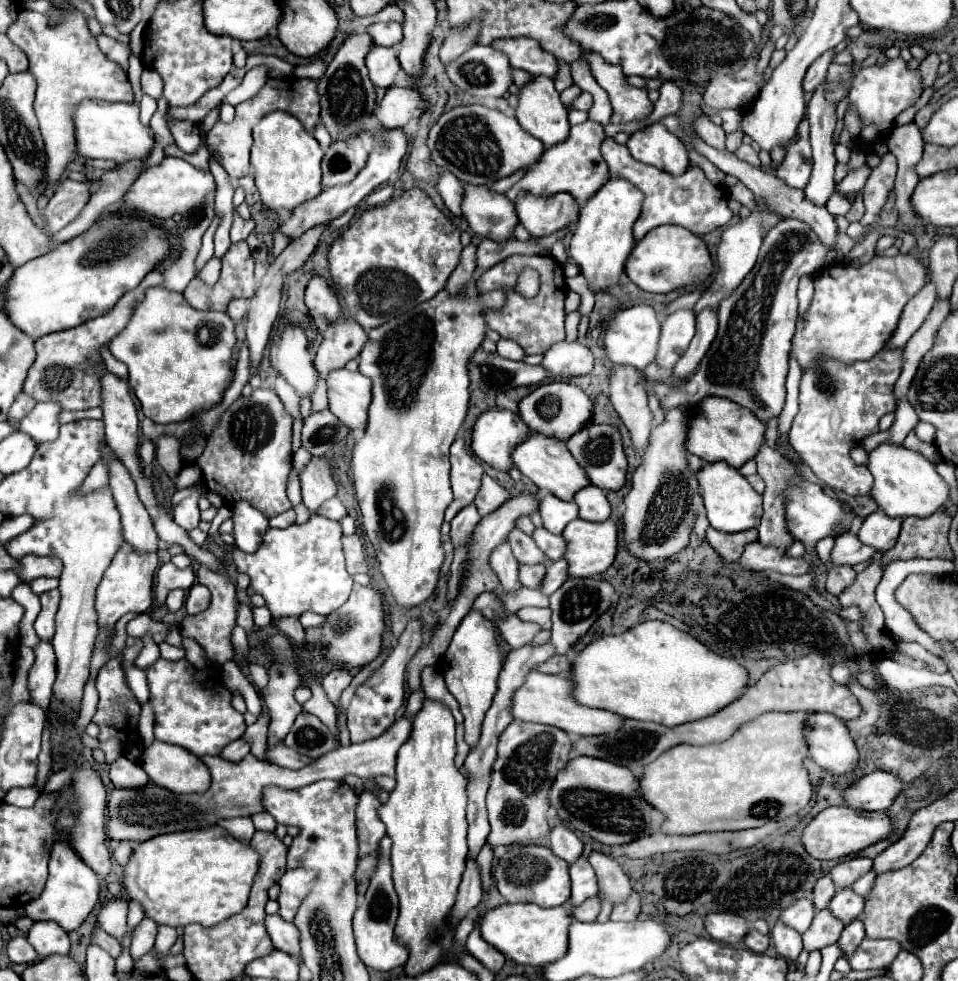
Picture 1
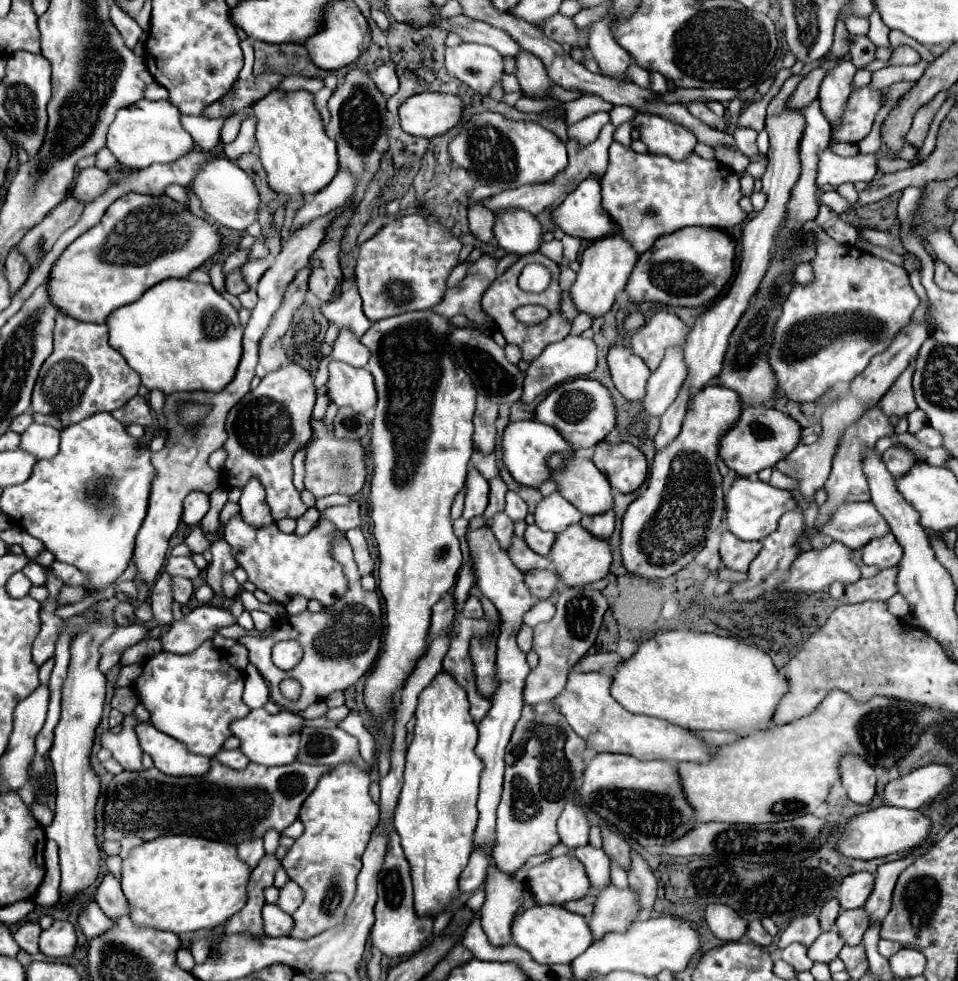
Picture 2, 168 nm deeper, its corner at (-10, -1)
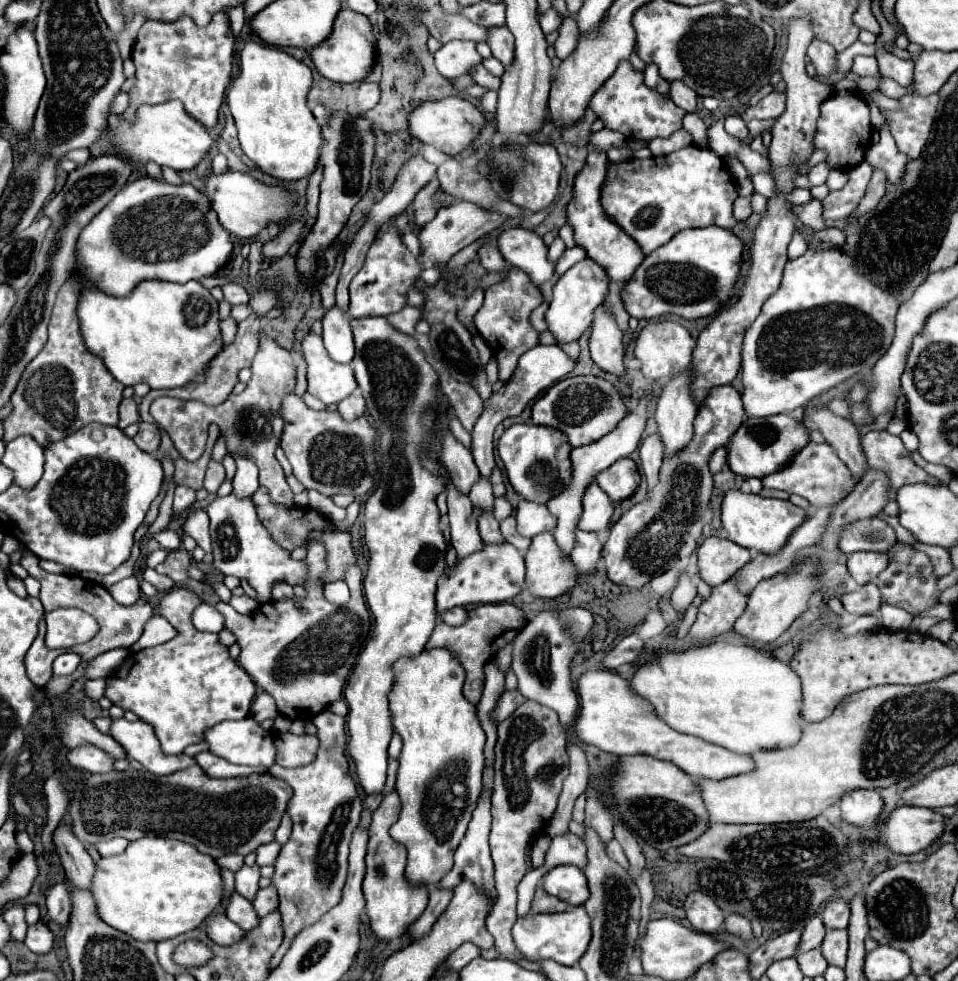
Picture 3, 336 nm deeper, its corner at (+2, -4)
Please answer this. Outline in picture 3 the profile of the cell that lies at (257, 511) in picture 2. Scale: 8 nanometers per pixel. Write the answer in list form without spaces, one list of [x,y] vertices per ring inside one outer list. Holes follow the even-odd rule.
[[[238,458],[236,460],[236,474],[232,480],[232,492],[238,498],[250,498],[256,490],[258,490],[258,472],[256,466],[252,464],[252,460],[244,460]]]

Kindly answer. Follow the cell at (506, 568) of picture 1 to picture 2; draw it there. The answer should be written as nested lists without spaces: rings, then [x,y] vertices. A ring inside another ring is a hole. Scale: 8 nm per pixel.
[[[502,511],[502,513],[496,513],[492,517],[492,523],[490,523],[490,529],[492,533],[496,535],[496,539],[500,541],[502,549],[508,549],[510,547],[510,541],[512,541],[512,533],[514,533],[514,523],[512,519]]]

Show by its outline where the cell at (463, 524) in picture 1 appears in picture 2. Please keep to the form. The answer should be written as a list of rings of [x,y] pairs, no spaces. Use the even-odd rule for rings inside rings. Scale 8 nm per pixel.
[[[470,469],[468,477],[466,477],[466,501],[464,501],[464,519],[472,519],[480,513],[484,513],[486,505],[488,505],[488,481],[484,479],[484,475],[478,469]]]

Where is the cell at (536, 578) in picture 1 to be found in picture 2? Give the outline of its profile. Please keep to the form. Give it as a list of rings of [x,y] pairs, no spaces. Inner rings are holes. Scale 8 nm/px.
[[[512,537],[512,555],[510,559],[516,563],[516,567],[520,571],[532,571],[532,569],[546,569],[550,565],[548,557],[536,555],[524,539],[520,537]]]

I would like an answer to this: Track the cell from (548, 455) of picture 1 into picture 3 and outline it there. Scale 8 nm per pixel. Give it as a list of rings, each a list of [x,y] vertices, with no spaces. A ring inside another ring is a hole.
[[[590,482],[582,496],[582,516],[578,528],[590,532],[602,532],[610,524],[612,512],[614,512],[612,500],[596,482]]]

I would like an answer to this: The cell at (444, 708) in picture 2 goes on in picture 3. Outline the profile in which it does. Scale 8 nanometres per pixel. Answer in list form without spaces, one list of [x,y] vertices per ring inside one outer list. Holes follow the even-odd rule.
[[[444,650],[422,652],[412,660],[398,660],[396,666],[396,684],[390,694],[390,710],[394,716],[394,730],[402,736],[404,746],[400,752],[400,768],[396,780],[396,792],[400,796],[400,818],[390,828],[390,836],[402,844],[408,852],[406,880],[418,886],[436,886],[452,870],[452,852],[460,844],[472,808],[480,796],[482,788],[482,770],[484,770],[484,730],[476,716],[476,706],[468,704],[462,696],[464,670],[458,660]]]

